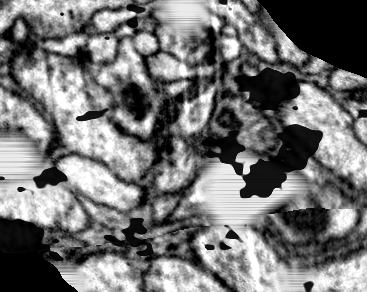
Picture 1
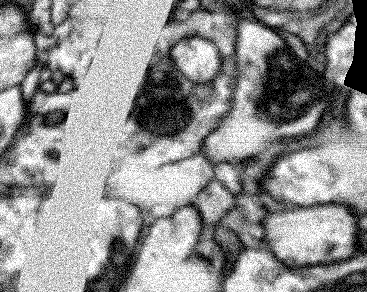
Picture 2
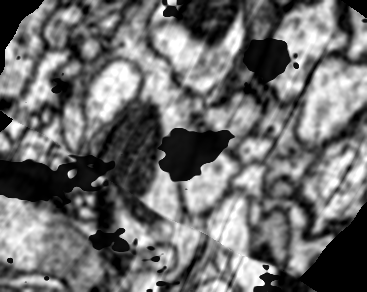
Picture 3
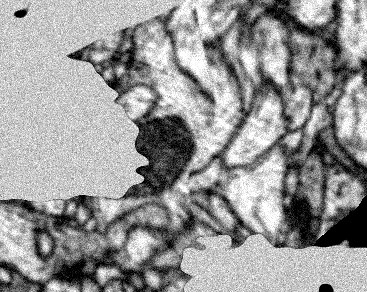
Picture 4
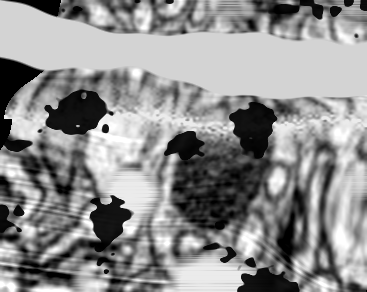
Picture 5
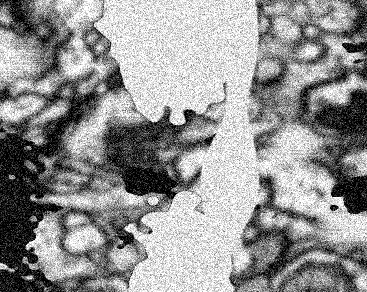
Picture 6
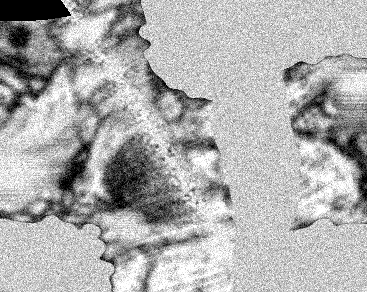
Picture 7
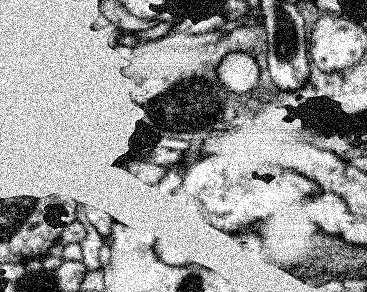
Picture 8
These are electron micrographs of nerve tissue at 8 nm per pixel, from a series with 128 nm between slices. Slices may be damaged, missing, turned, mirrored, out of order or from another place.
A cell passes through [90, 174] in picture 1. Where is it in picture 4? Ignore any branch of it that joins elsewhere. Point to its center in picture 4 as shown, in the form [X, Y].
[260, 131]

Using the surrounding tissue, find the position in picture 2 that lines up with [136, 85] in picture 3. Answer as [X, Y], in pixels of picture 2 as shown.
[208, 72]

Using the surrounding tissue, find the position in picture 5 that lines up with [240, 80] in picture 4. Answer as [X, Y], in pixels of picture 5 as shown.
[147, 235]

